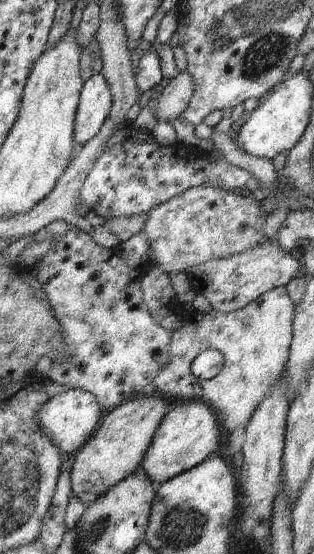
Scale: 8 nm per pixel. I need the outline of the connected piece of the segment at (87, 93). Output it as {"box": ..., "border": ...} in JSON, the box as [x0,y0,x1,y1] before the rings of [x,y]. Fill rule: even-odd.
{"box":[73,73,113,148],"border":[[[101,73],[84,82],[75,115],[73,138],[76,148],[89,142],[99,132],[112,106],[113,94]]]}

